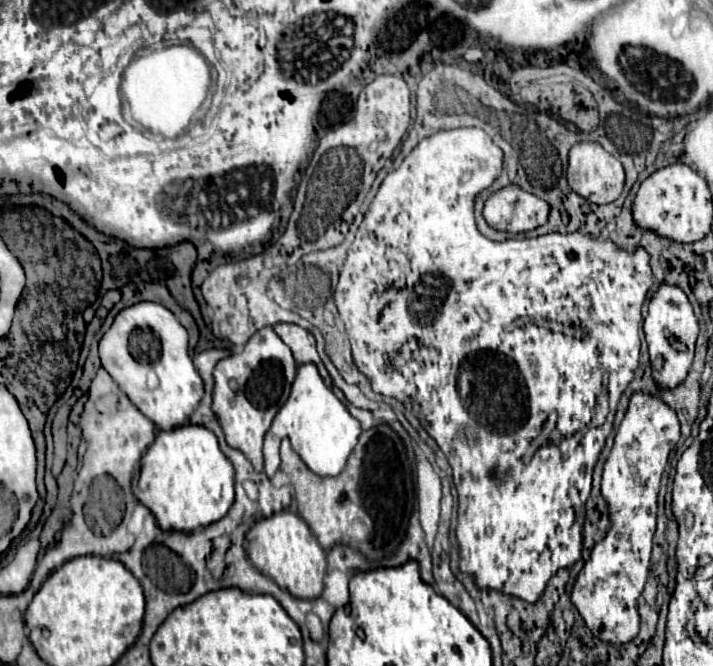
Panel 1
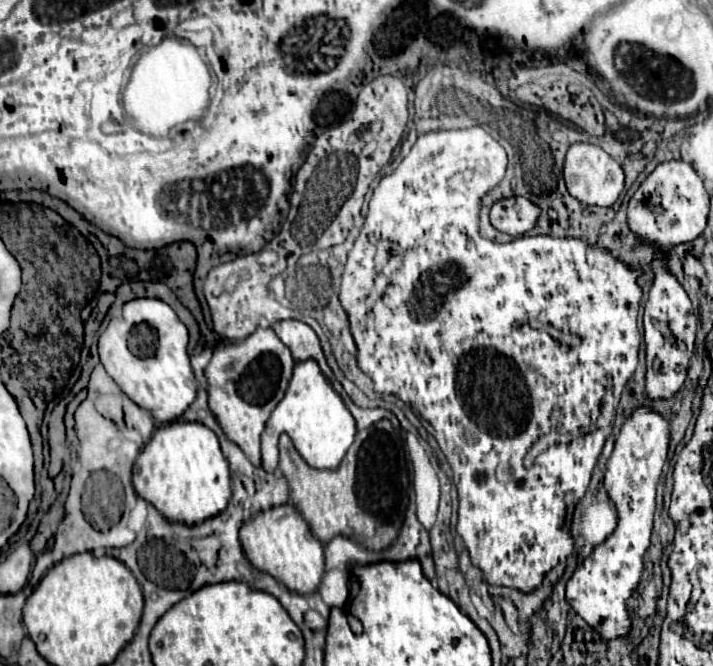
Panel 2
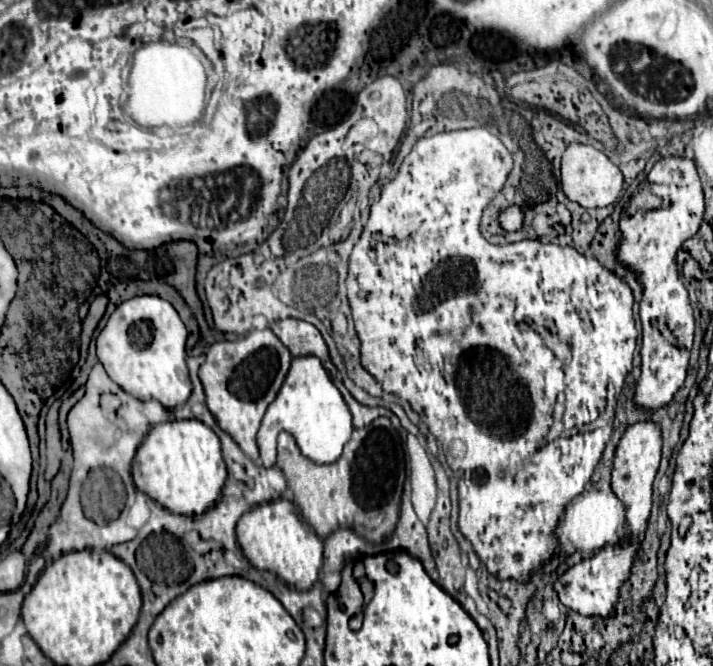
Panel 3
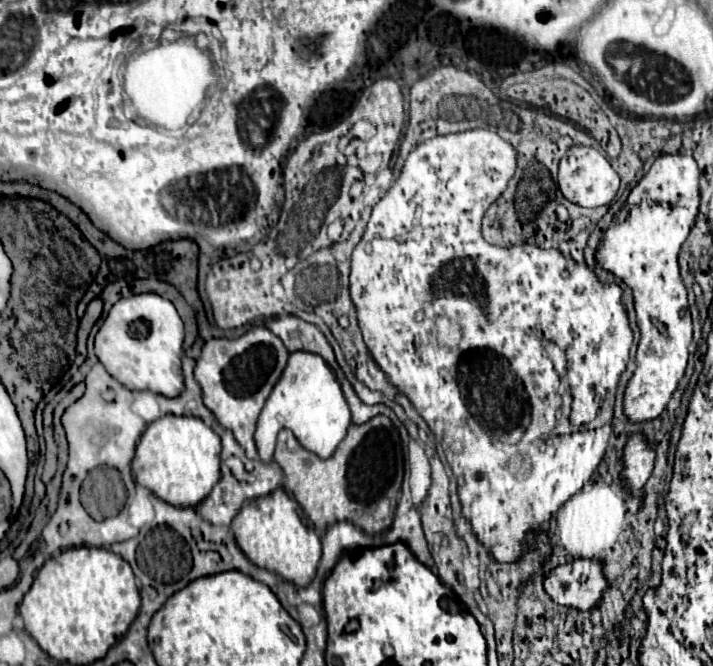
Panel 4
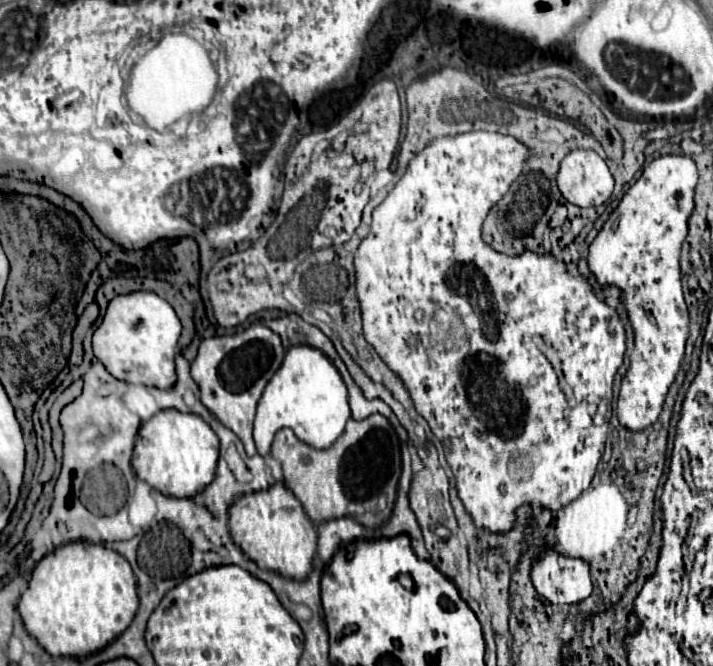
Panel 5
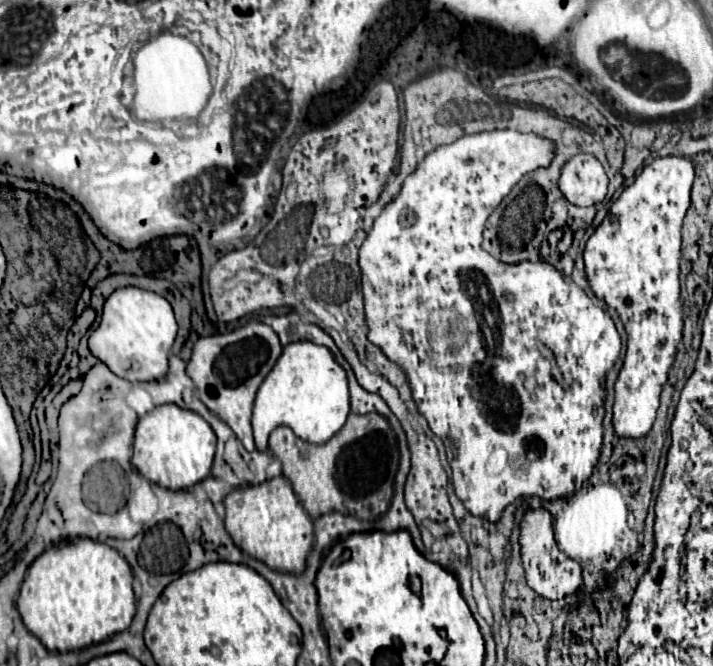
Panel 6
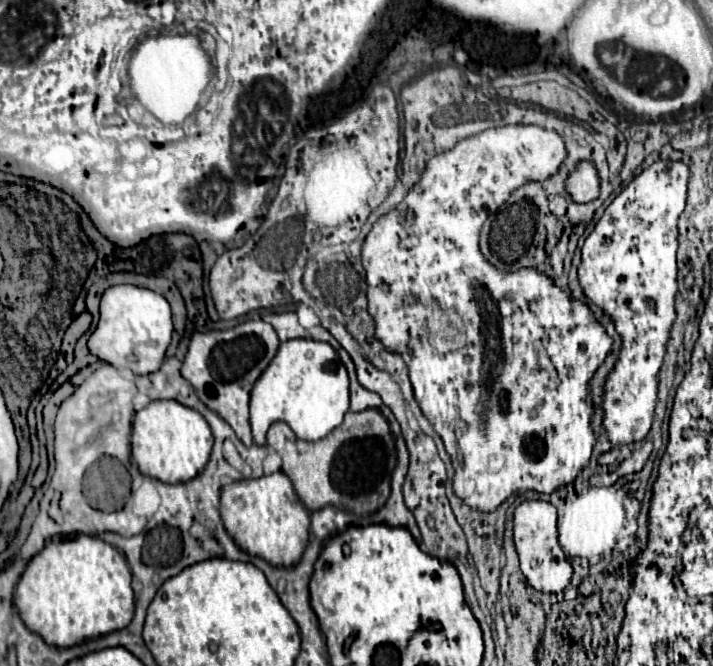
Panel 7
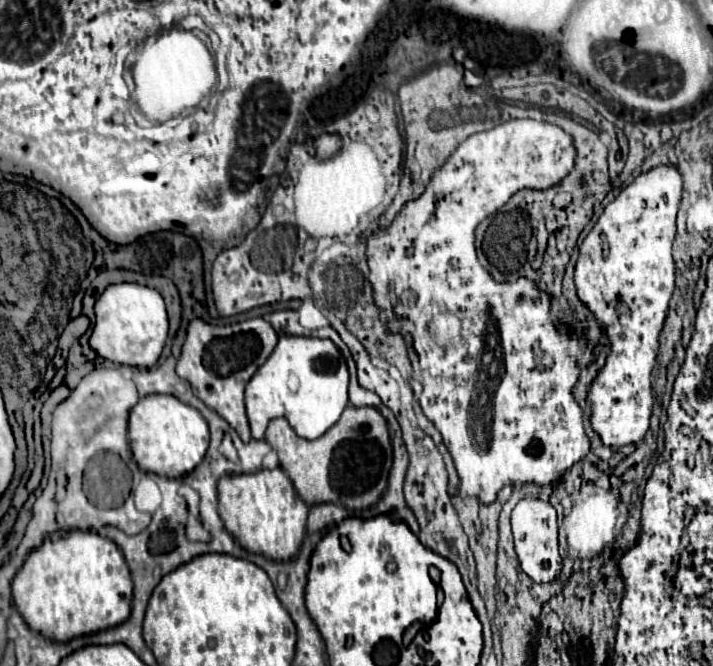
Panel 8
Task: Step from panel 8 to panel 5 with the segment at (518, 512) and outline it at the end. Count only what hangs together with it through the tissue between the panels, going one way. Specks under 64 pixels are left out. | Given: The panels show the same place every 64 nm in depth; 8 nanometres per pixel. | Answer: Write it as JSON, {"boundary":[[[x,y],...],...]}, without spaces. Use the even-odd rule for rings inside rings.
{"boundary":[[[544,548],[534,556],[530,578],[536,592],[552,604],[574,604],[592,594],[588,564],[562,556],[552,548]]]}

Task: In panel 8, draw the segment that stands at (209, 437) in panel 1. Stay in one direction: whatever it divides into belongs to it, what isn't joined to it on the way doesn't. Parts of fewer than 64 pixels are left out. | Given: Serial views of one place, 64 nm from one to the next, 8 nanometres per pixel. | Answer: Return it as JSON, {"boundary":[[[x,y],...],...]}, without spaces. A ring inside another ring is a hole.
{"boundary":[[[148,394],[130,408],[128,438],[134,460],[144,472],[160,476],[184,476],[192,472],[208,450],[208,424],[196,408],[176,400],[176,396]]]}

